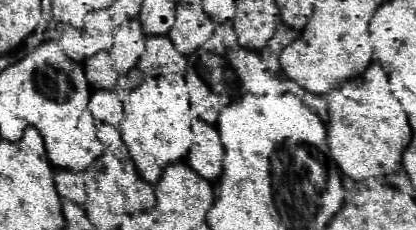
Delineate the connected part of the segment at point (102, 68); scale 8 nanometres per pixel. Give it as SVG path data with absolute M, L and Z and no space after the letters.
M97 52L93 56L89 56L85 60L85 68L87 68L87 80L89 84L99 90L99 88L113 88L117 82L117 74L109 68L107 64L107 52Z

